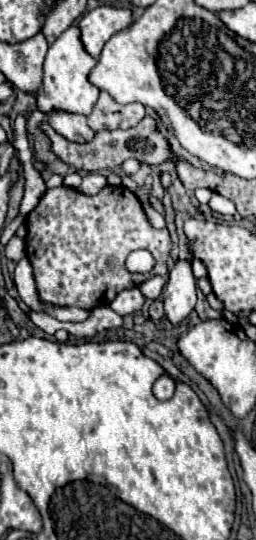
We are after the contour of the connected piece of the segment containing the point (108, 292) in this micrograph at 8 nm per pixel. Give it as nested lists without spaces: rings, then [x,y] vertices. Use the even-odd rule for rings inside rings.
[[[58,186],[58,188],[46,190],[44,196],[40,198],[38,206],[26,216],[26,220],[28,220],[26,256],[34,268],[38,294],[48,304],[76,306],[76,308],[92,310],[98,306],[108,306],[118,292],[122,292],[126,288],[136,288],[144,280],[152,278],[156,274],[160,274],[164,278],[168,276],[166,260],[172,250],[170,232],[166,228],[164,230],[152,228],[140,200],[134,196],[134,192],[130,192],[124,186],[106,186],[96,196],[80,194],[78,190],[68,188],[68,186]],[[132,250],[148,250],[156,260],[154,268],[146,274],[128,272],[124,262]]]

